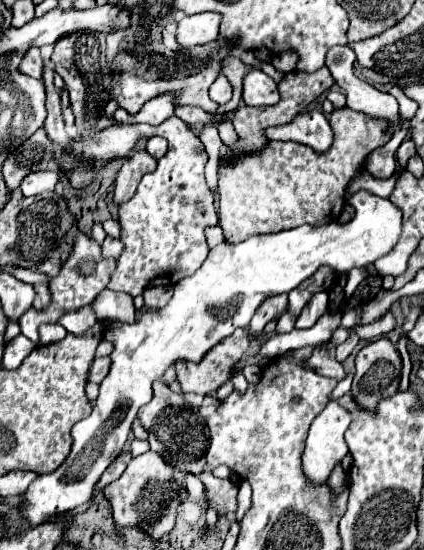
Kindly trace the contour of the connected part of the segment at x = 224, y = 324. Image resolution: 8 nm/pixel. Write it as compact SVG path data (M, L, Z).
M359 190L347 198L347 204L355 208L355 218L349 224L305 224L279 234L251 236L239 244L221 242L209 250L207 260L193 276L175 284L175 294L165 308L145 312L135 324L109 322L105 340L115 344L109 376L101 382L89 418L83 418L73 426L73 448L67 460L55 472L39 474L23 494L23 502L19 504L23 518L31 526L39 526L53 516L65 514L91 500L95 482L111 460L121 454L137 416L137 408L153 398L153 380L161 378L165 368L175 360L199 362L209 348L227 338L235 328L247 328L263 300L289 293L320 266L349 272L373 264L397 244L401 234L401 210L395 208L391 200Z

